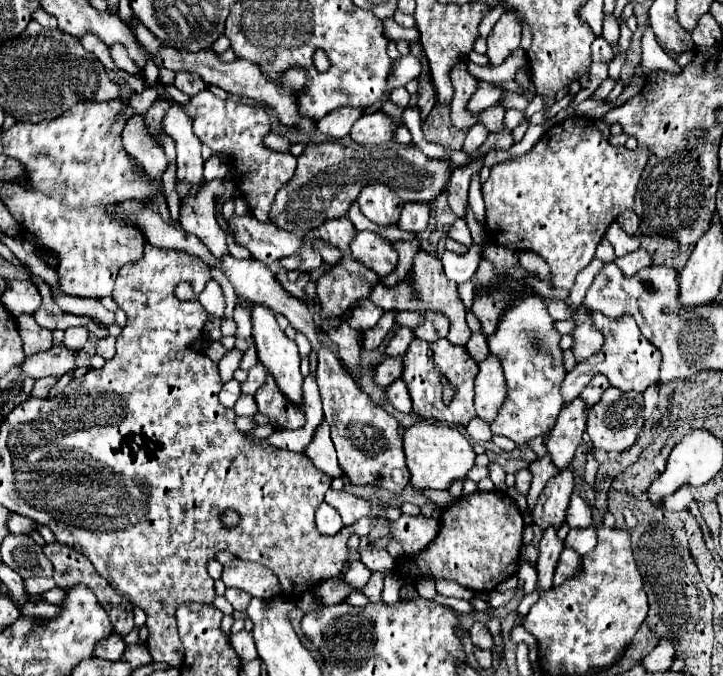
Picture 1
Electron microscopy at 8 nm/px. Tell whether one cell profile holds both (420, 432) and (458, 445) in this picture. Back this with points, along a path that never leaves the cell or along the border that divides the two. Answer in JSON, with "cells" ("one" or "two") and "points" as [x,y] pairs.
{"cells":"one","points":[[445,439]]}

